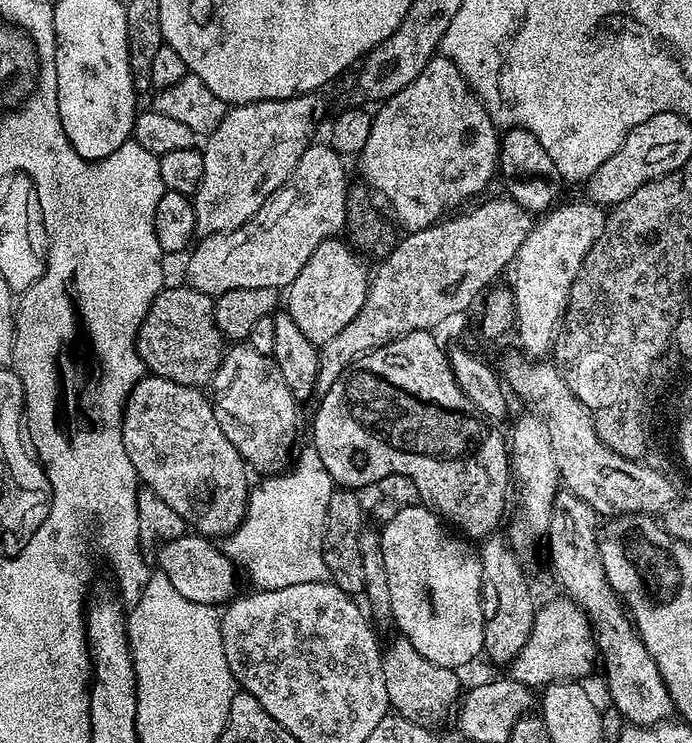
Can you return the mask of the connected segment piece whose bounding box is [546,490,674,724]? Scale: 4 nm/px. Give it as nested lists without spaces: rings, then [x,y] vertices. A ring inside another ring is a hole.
[[[561,490],[554,498],[554,506],[550,514],[550,526],[546,537],[548,544],[548,560],[552,563],[552,572],[558,583],[564,587],[563,595],[576,601],[580,609],[588,615],[596,637],[599,659],[604,664],[604,676],[608,679],[608,696],[611,703],[624,715],[628,724],[659,724],[673,715],[672,699],[666,690],[666,682],[646,646],[640,641],[636,629],[620,599],[608,584],[606,570],[602,566],[600,557],[600,537],[598,535],[598,517],[593,508],[586,506],[582,498],[573,492]]]

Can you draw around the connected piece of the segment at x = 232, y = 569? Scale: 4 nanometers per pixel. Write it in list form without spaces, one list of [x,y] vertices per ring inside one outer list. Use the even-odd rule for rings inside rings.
[[[185,534],[177,540],[167,540],[158,549],[160,555],[159,571],[170,578],[170,583],[178,590],[178,594],[190,598],[190,602],[202,602],[213,606],[224,606],[237,595],[237,565],[225,554],[223,547],[216,548],[211,539],[199,534]]]

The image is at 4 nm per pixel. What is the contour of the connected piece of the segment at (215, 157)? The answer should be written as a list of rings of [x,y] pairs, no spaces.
[[[307,92],[305,96],[295,96],[294,98],[282,98],[281,100],[259,100],[258,102],[250,102],[249,104],[237,104],[229,107],[225,111],[222,122],[213,131],[209,132],[202,144],[204,154],[204,169],[202,170],[202,182],[200,188],[194,193],[192,205],[194,206],[194,214],[196,215],[196,231],[201,237],[213,236],[219,232],[229,232],[238,226],[242,226],[250,218],[254,218],[254,214],[258,214],[258,210],[269,200],[277,190],[284,185],[290,178],[292,171],[298,166],[298,162],[302,158],[302,154],[307,150],[308,145],[313,143],[316,132],[316,123],[324,116],[324,100],[323,95]]]

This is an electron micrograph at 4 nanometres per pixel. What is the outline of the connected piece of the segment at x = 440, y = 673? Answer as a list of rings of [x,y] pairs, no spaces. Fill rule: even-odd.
[[[397,635],[382,652],[382,674],[386,678],[386,694],[393,713],[425,726],[436,726],[439,720],[449,719],[454,705],[462,695],[461,673],[455,668],[443,668],[418,654],[404,636]]]

